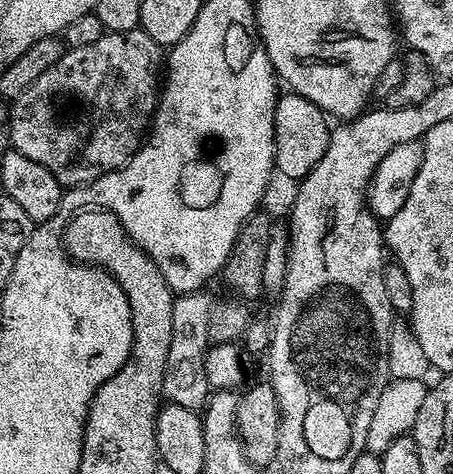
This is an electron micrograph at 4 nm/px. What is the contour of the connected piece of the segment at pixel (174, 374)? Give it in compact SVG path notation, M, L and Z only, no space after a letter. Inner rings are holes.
M196 291L175 297L173 303L173 343L169 343L169 359L165 359L165 375L163 376L162 396L172 405L184 405L196 411L208 404L212 387L206 381L203 359L209 348L209 315L213 304L206 292Z

